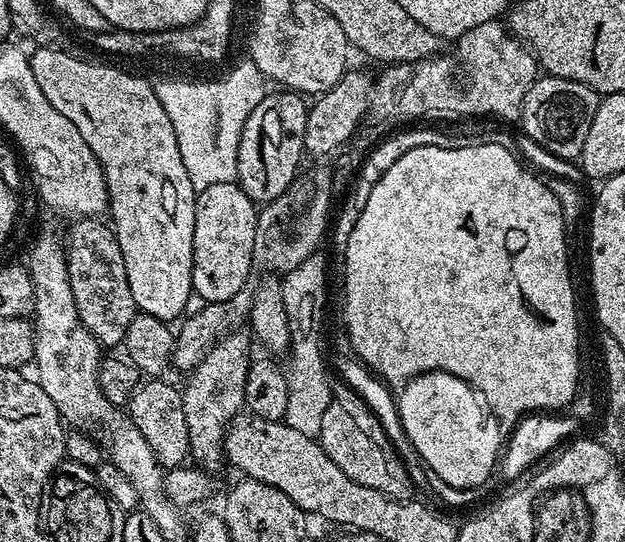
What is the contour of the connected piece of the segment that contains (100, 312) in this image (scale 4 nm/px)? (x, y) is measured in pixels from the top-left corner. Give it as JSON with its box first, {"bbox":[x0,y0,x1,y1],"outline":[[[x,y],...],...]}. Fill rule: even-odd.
{"bbox":[65,217,137,348],"outline":[[[79,217],[74,220],[71,232],[65,235],[65,250],[67,252],[67,268],[69,269],[69,285],[73,285],[73,301],[77,301],[77,313],[99,342],[100,348],[118,348],[125,337],[125,329],[129,321],[137,313],[133,293],[129,293],[129,277],[125,277],[125,257],[121,257],[121,245],[117,241],[114,230],[102,218]]]}

